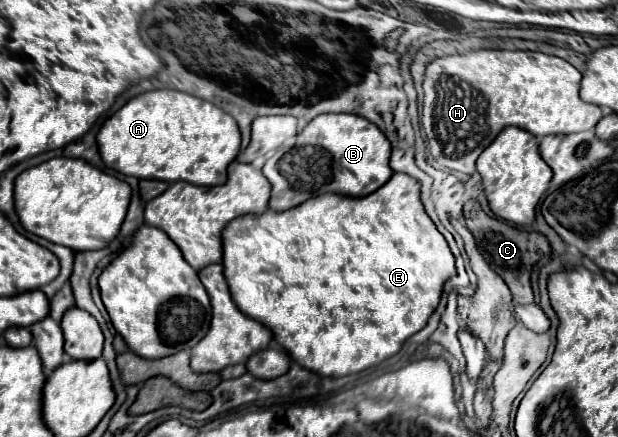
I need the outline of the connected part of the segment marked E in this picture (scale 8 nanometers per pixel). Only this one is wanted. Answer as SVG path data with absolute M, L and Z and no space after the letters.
M397 172L391 176L391 180L385 186L381 186L377 192L365 198L345 198L339 194L323 194L285 212L275 214L273 210L267 210L261 216L241 216L229 222L229 226L223 232L223 266L225 266L225 278L229 282L233 302L237 302L243 314L267 326L273 332L277 344L281 344L289 352L293 362L297 362L299 366L305 366L307 370L313 370L319 376L341 378L381 364L383 360L395 356L401 350L401 344L427 324L429 316L435 312L441 300L443 284L449 278L457 276L455 258L447 246L447 240L435 228L431 218L425 214L419 196L421 196L421 184L415 178L409 178L407 174Z

